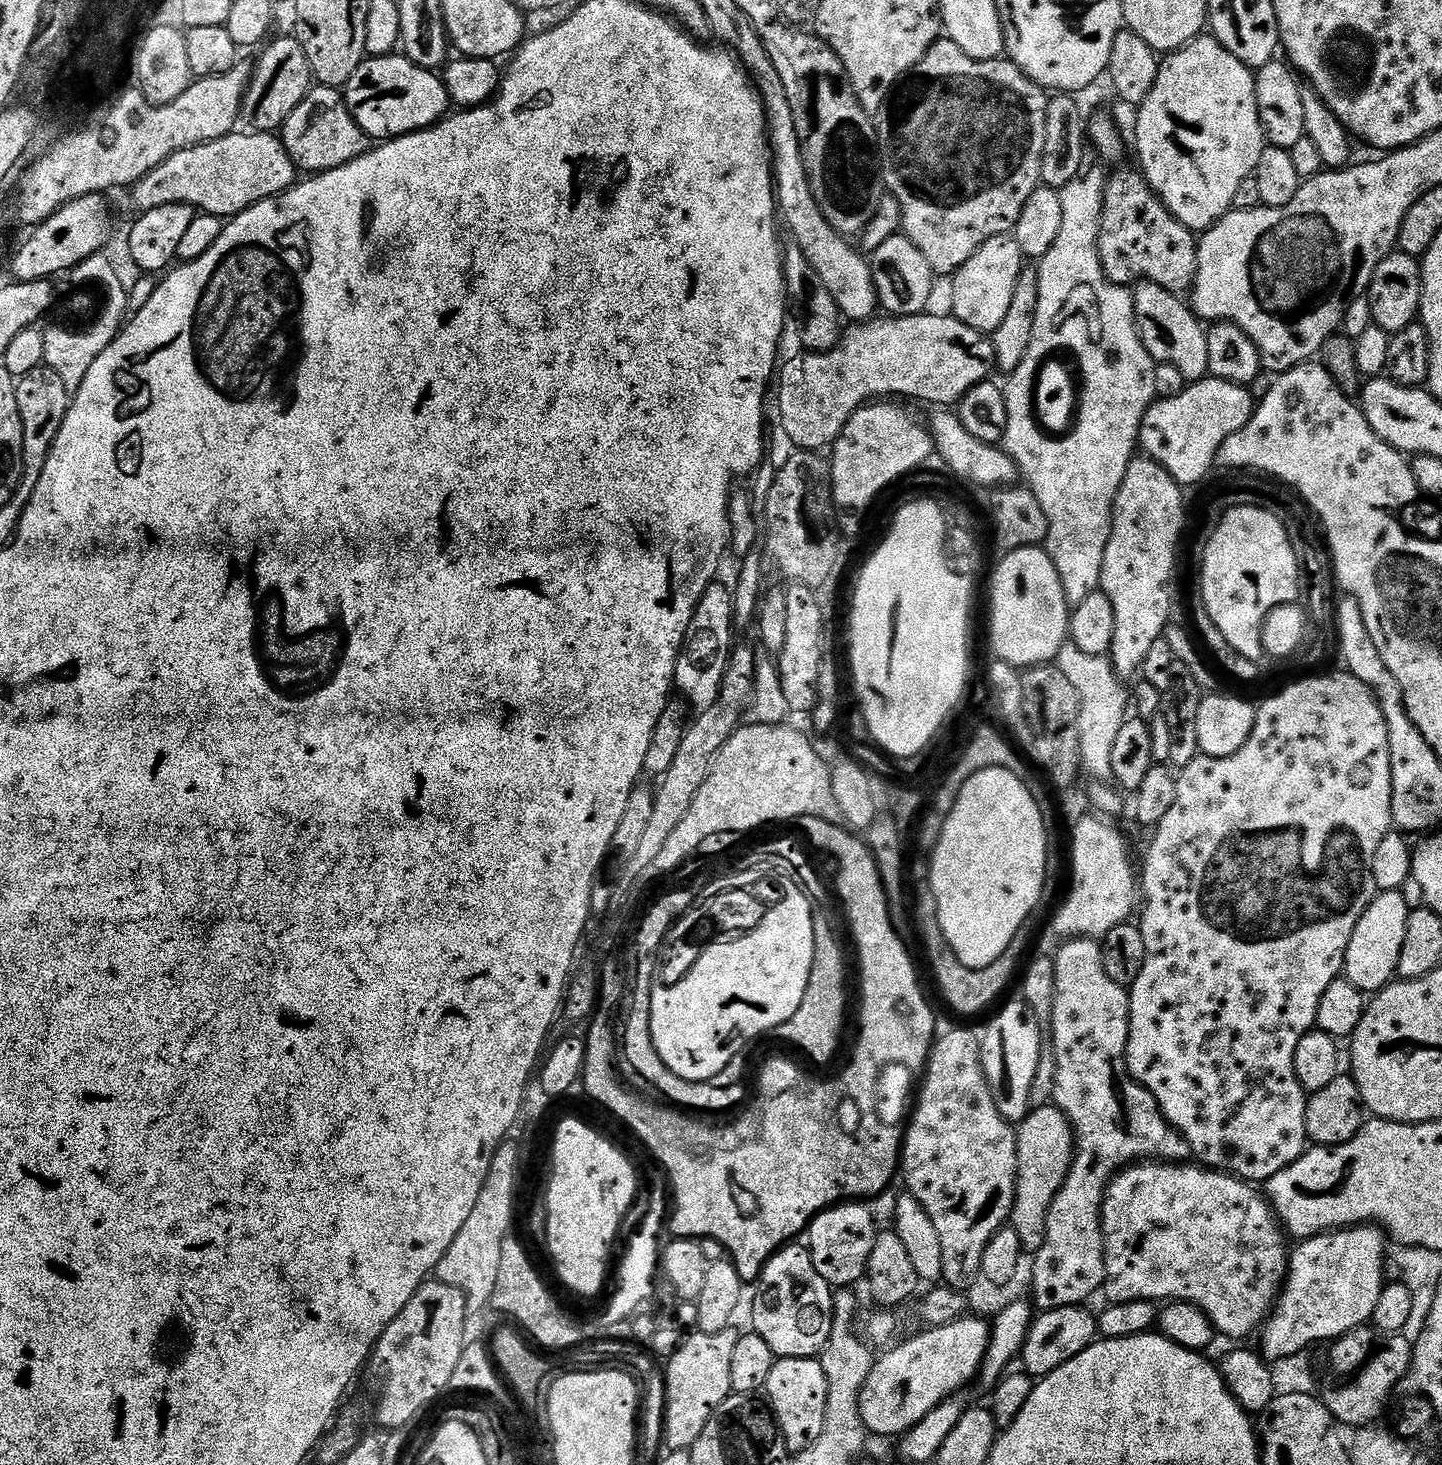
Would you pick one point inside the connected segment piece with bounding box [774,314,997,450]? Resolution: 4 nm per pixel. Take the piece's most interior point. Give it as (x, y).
(938, 359)

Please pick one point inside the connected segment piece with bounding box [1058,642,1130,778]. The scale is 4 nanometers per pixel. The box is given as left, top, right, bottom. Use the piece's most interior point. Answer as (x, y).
(1105, 703)

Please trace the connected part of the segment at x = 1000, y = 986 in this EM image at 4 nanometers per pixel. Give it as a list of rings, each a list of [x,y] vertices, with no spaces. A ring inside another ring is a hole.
[[[924,878],[916,884],[916,900],[914,896],[914,908],[916,904],[916,920],[920,923],[920,932],[924,935],[924,948],[928,951],[928,964],[932,967],[932,976],[936,979],[936,984],[940,987],[940,992],[944,995],[944,1000],[956,1012],[961,1012],[964,1016],[976,1016],[979,1012],[984,1012],[1004,991],[1008,988],[1008,983],[1012,979],[1017,979],[1018,969],[1021,967],[1020,959],[1024,956],[1024,951],[1028,948],[1027,927],[1018,930],[1018,934],[1010,942],[1010,946],[990,966],[985,968],[971,968],[966,966],[954,954],[950,942],[946,942],[946,934],[940,925],[940,919],[936,917],[936,899],[932,893],[931,879]]]

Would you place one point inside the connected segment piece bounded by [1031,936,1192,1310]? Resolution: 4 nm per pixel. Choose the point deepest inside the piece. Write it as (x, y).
(1116, 1122)

